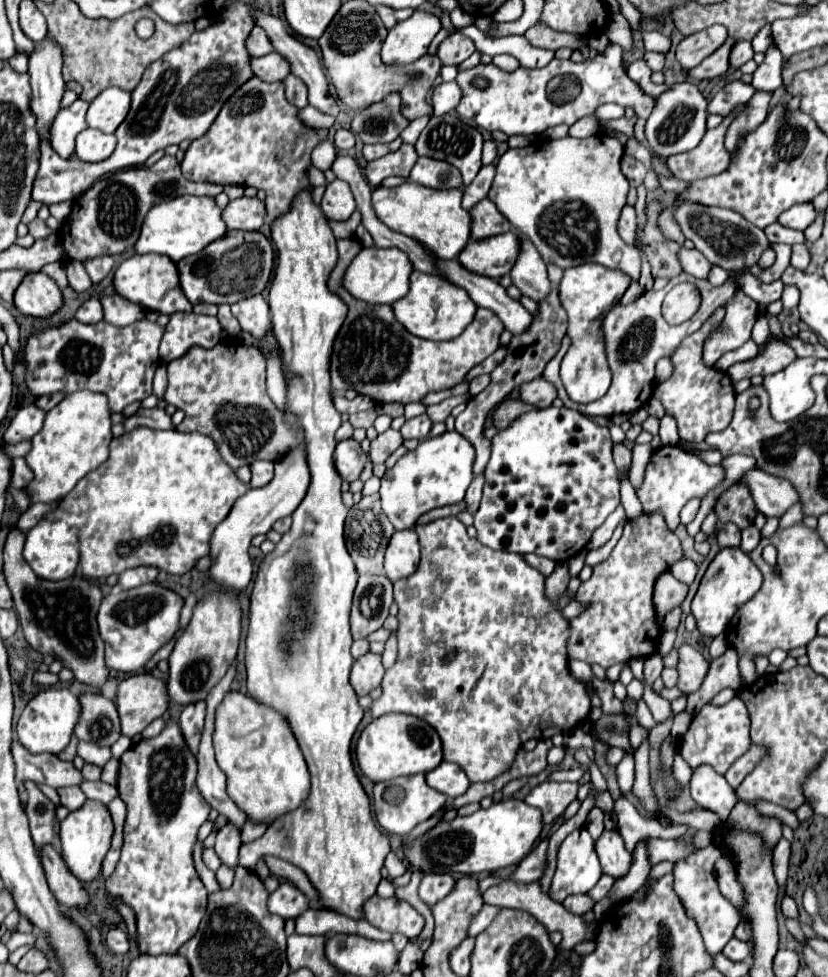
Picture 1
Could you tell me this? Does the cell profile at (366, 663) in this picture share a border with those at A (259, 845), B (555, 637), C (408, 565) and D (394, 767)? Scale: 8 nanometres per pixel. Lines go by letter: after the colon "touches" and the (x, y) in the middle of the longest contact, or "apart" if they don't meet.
A: touches (349, 679)
B: touches (383, 676)
C: apart
D: apart

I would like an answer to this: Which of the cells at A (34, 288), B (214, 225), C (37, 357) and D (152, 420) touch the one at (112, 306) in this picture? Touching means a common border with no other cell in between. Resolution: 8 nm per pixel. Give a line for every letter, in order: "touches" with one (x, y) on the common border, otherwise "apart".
A: apart
B: apart
C: touches (122, 326)
D: apart

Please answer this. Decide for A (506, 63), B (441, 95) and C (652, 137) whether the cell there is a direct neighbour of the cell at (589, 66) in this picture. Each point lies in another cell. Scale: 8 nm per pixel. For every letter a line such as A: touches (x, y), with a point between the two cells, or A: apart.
A: touches (504, 69)
B: touches (460, 96)
C: touches (651, 108)

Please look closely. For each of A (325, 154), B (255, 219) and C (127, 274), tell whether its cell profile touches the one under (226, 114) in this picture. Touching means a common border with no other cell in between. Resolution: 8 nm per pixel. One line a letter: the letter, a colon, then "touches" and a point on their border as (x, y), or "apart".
A: touches (314, 147)
B: touches (265, 211)
C: apart

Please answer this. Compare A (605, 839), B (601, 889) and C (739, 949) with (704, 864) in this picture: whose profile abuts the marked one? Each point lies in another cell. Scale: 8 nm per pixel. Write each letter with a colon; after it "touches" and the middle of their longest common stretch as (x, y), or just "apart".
A: apart
B: apart
C: touches (726, 943)

